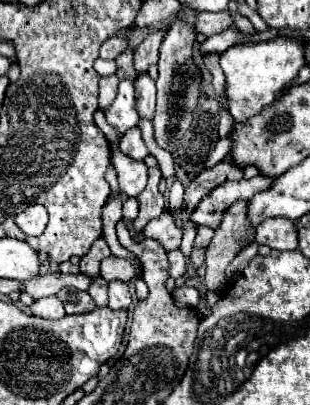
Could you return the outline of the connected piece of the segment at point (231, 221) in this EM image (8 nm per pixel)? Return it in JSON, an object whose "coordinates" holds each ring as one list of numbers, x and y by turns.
{"coordinates":[[240,200,232,204,224,218,220,228,216,230,210,246,206,248,206,274,204,278,198,276,185,282,189,287,204,286,208,292,218,290,226,282,226,266,232,262,234,254,238,254,238,238,246,234,246,242,252,242,250,230,246,230,246,202]]}

